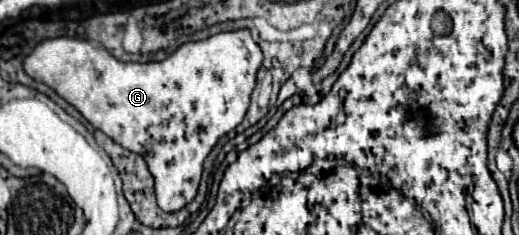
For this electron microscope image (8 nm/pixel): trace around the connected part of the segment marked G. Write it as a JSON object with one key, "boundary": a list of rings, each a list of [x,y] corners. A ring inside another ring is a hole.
{"boundary":[[[249,30],[221,32],[201,42],[187,42],[163,62],[127,64],[115,60],[107,50],[97,50],[89,40],[51,38],[43,40],[23,60],[23,70],[37,82],[53,88],[63,100],[75,106],[85,120],[121,146],[141,154],[155,178],[157,204],[165,212],[179,212],[197,196],[203,162],[221,136],[241,124],[249,96],[255,86],[255,74],[263,54],[253,42]]]}

